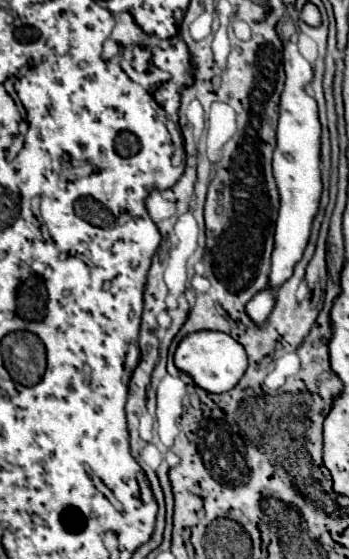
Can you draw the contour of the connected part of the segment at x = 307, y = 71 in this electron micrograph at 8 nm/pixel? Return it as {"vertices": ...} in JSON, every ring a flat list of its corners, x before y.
{"vertices":[[291,35,285,43,283,51,283,65,287,73,285,91,281,95,281,107,279,107,279,125,277,125,277,147,273,153,273,175,279,187,281,195,281,207,279,217,275,225,275,249,271,257,271,271,267,289,261,289,247,305,245,313,251,317,251,321,257,327,263,327,263,323,269,319,271,309,275,305,275,291,293,275,295,263,301,259,313,217,319,209,319,197,321,197,321,171,319,171,319,137,321,137,321,125,317,119,317,103,311,95,307,95,305,87,313,79,313,69,309,61,297,51,297,35]]}

